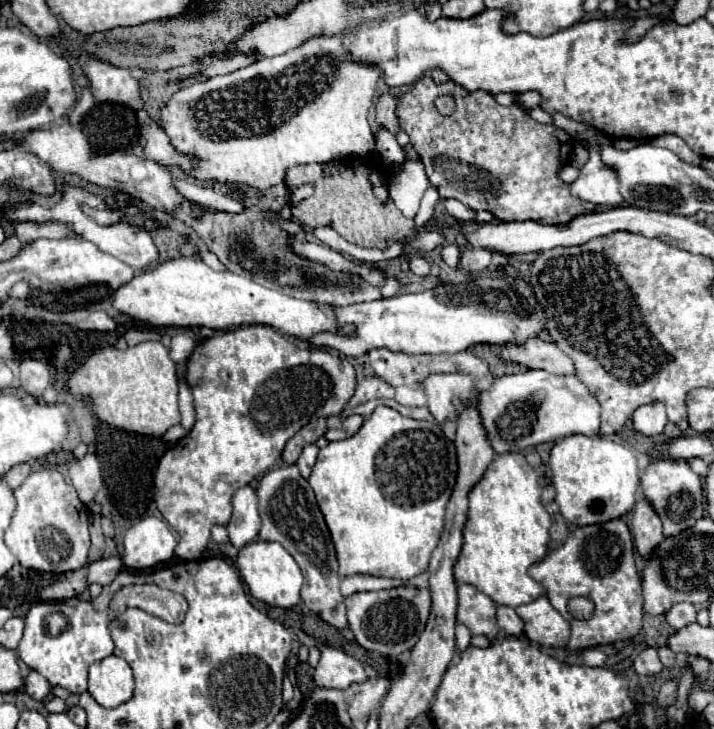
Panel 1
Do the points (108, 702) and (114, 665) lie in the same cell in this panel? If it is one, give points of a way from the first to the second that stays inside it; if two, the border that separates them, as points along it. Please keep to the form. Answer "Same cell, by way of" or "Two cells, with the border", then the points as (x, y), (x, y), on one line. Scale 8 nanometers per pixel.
Same cell, by way of (111, 688)

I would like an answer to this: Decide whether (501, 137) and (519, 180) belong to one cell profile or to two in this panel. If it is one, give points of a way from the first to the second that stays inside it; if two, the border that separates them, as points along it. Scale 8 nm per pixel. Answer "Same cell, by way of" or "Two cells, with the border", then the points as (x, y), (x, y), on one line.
Same cell, by way of (512, 156), (518, 179)

